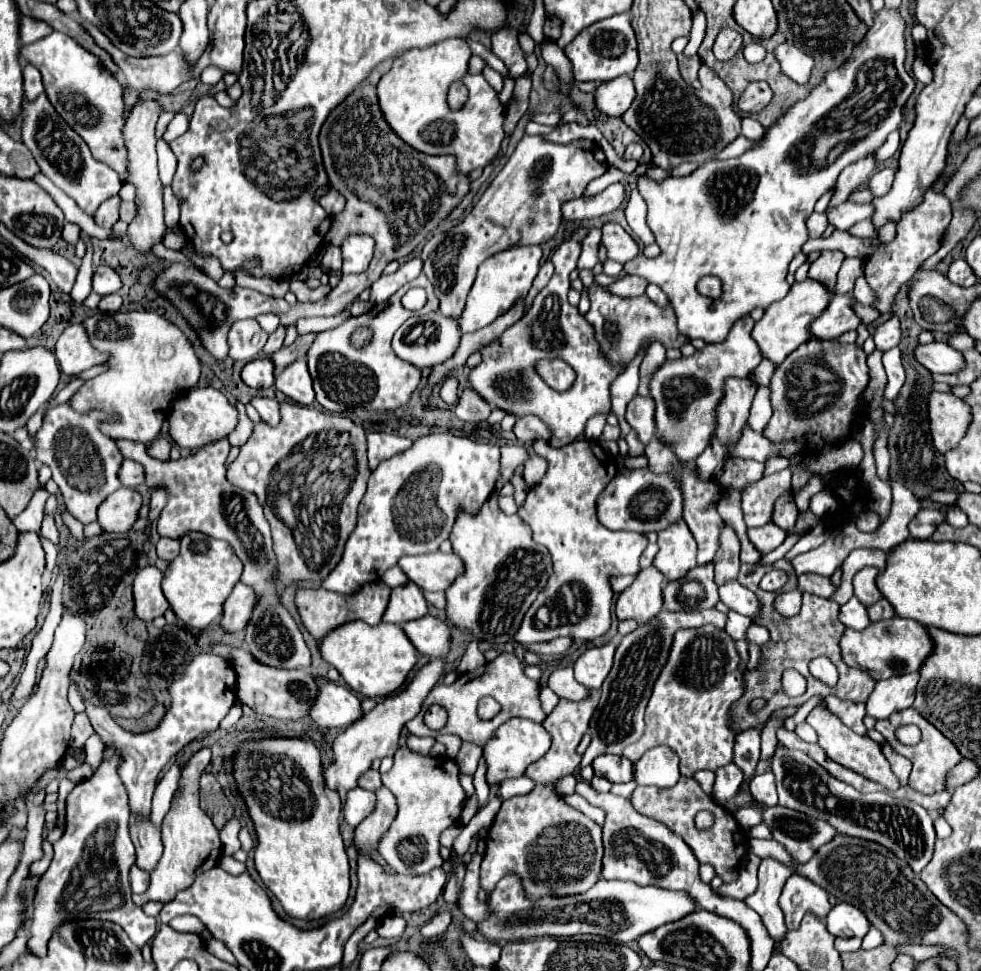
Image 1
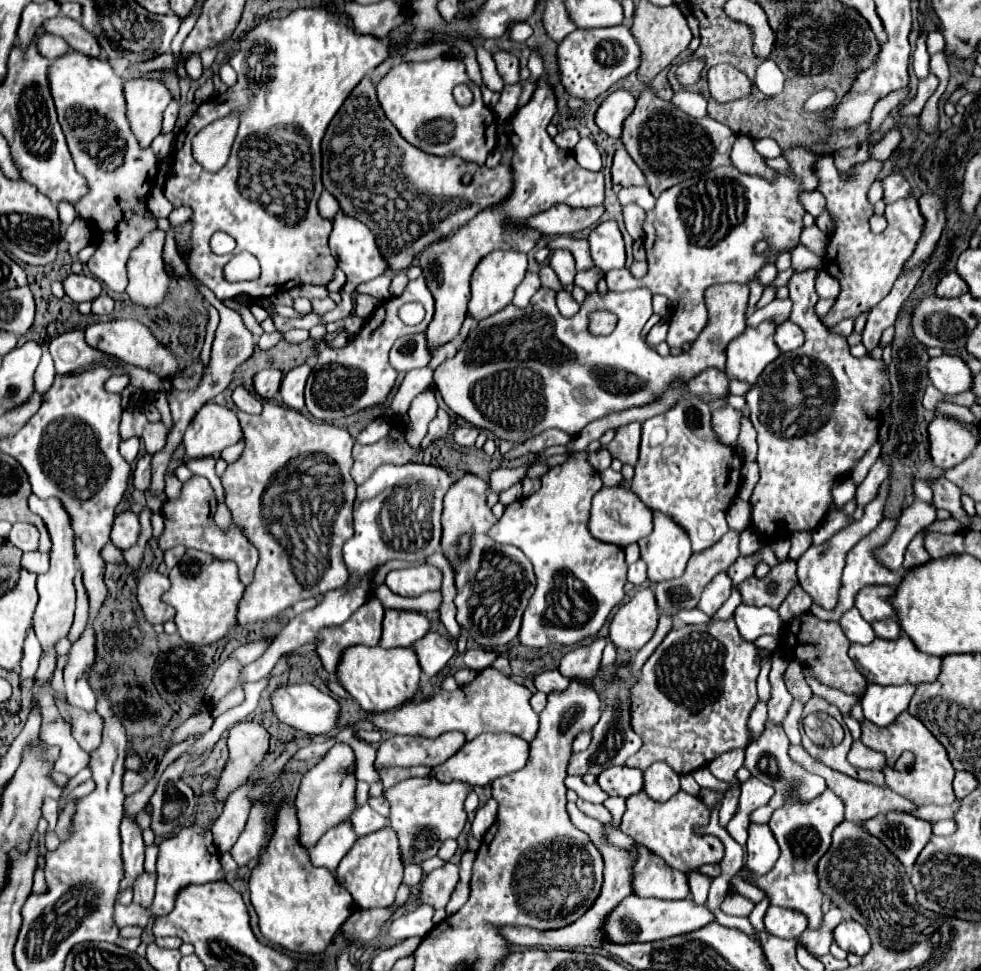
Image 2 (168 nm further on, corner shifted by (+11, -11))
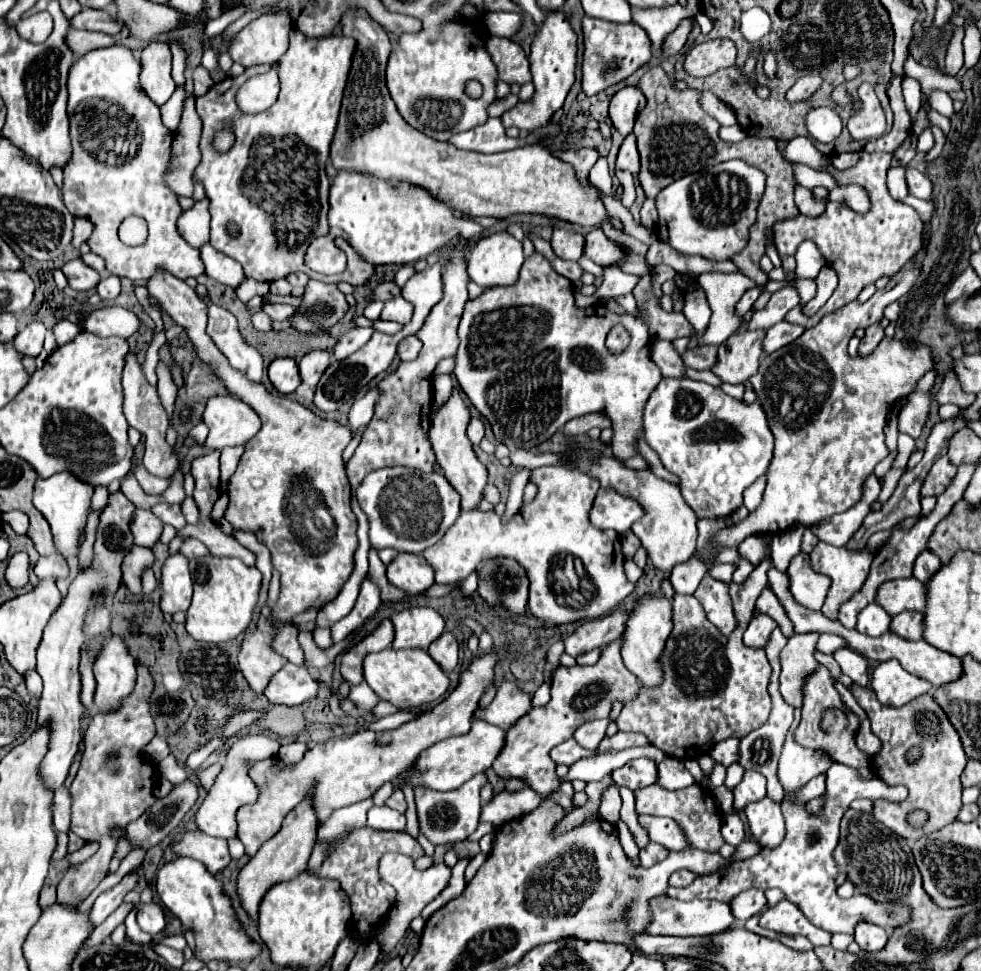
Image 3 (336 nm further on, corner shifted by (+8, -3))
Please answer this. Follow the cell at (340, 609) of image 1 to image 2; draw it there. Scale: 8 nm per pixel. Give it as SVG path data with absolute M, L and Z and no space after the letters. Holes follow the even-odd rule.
M375 598L363 604L345 624L337 628L321 630L317 640L321 642L317 654L329 674L337 672L337 664L343 652L351 646L377 646L381 640L381 622L383 622L383 606Z

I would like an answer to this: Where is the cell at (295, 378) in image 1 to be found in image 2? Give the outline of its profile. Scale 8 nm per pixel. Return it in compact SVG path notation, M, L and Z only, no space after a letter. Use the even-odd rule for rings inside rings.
M299 364L295 368L291 368L285 376L283 376L283 384L281 384L281 400L285 406L301 410L305 406L303 400L303 390L305 390L305 382L311 374L311 366L309 364Z

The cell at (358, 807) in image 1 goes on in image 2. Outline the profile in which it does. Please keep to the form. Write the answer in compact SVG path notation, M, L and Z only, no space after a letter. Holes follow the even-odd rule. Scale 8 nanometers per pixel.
M369 804L357 808L351 816L351 822L353 822L353 828L359 836L365 836L365 834L371 834L371 832L377 832L385 826L389 826L389 820L381 814L377 814Z

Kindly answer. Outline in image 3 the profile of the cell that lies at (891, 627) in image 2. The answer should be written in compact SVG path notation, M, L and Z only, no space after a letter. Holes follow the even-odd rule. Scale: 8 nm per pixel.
M900 612L892 618L892 632L906 638L906 640L920 640L922 638L922 612Z

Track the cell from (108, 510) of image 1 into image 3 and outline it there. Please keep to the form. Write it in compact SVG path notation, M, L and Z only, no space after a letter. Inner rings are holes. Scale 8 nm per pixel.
M136 510L132 516L132 536L138 546L152 546L162 532L162 522L150 510Z

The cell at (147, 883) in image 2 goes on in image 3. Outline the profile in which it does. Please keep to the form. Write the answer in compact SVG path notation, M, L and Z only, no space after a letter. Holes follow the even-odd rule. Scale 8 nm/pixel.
M140 902L140 904L138 904L138 926L140 926L144 932L156 936L156 934L162 932L164 926L166 926L164 910L162 910L156 902L150 902L150 904Z

